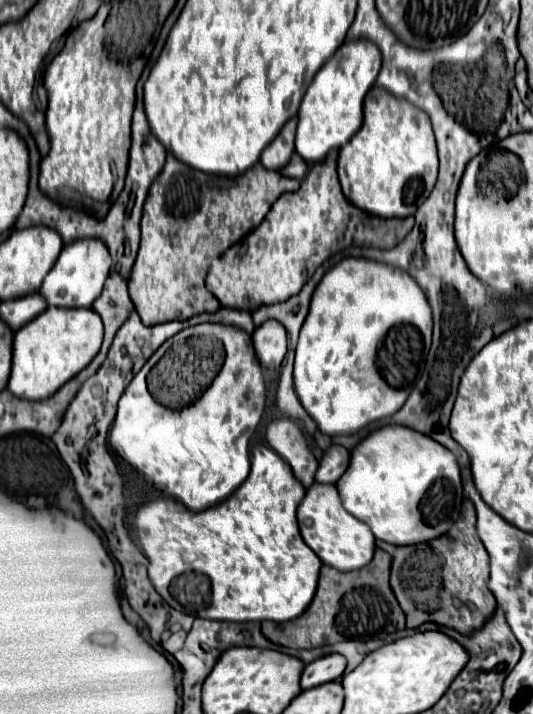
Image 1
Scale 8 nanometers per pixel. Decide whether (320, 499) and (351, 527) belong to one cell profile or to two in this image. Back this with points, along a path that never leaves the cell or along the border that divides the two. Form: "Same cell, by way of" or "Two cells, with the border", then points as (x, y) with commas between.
Same cell, by way of (334, 512)

